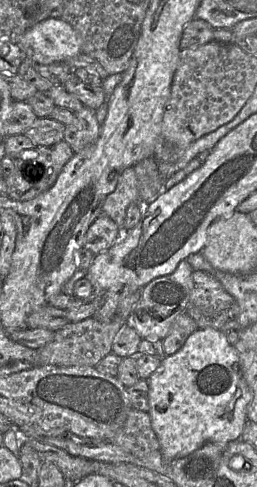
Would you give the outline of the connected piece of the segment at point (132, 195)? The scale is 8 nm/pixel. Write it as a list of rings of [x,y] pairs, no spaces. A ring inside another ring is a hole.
[[[128,167],[121,172],[116,188],[103,201],[102,214],[107,215],[123,228],[126,209],[131,203],[140,203],[134,167]]]

